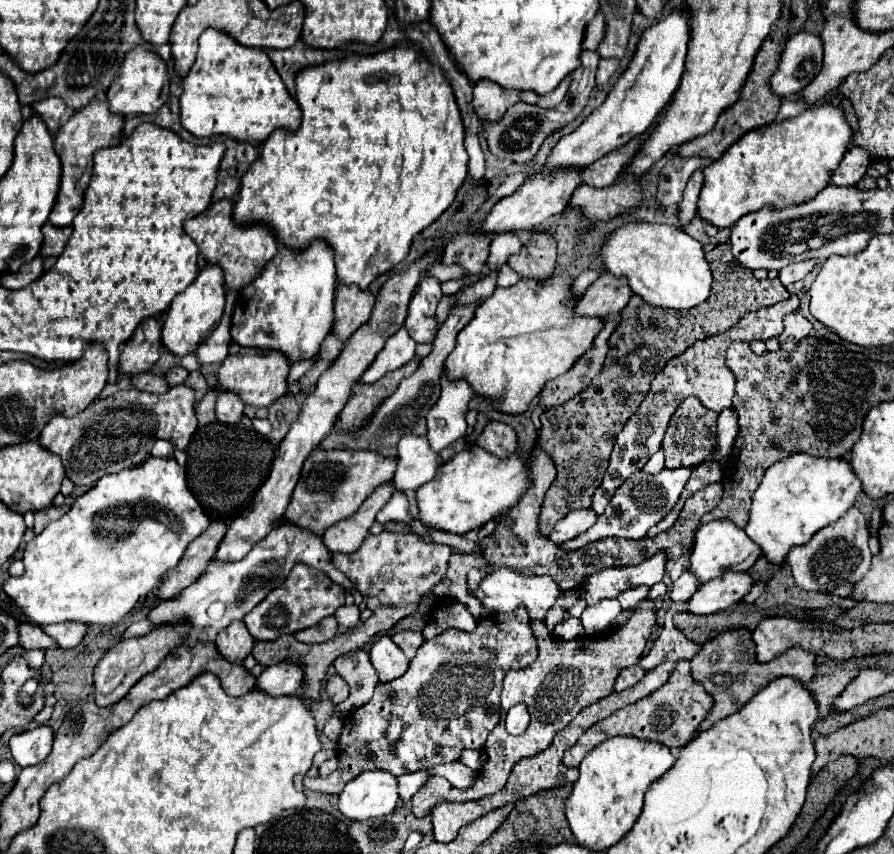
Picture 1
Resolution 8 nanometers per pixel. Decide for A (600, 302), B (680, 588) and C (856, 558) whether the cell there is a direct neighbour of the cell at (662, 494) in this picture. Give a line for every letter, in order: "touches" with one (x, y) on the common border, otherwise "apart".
A: apart
B: apart
C: apart

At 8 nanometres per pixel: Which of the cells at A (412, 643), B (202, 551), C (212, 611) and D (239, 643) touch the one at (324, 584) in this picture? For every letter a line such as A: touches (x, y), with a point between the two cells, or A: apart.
A: apart
B: apart
C: touches (286, 579)
D: touches (248, 630)

